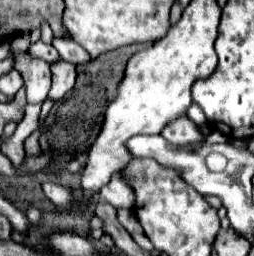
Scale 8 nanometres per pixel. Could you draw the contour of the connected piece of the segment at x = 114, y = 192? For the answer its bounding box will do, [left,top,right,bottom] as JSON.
[99,174,135,210]

